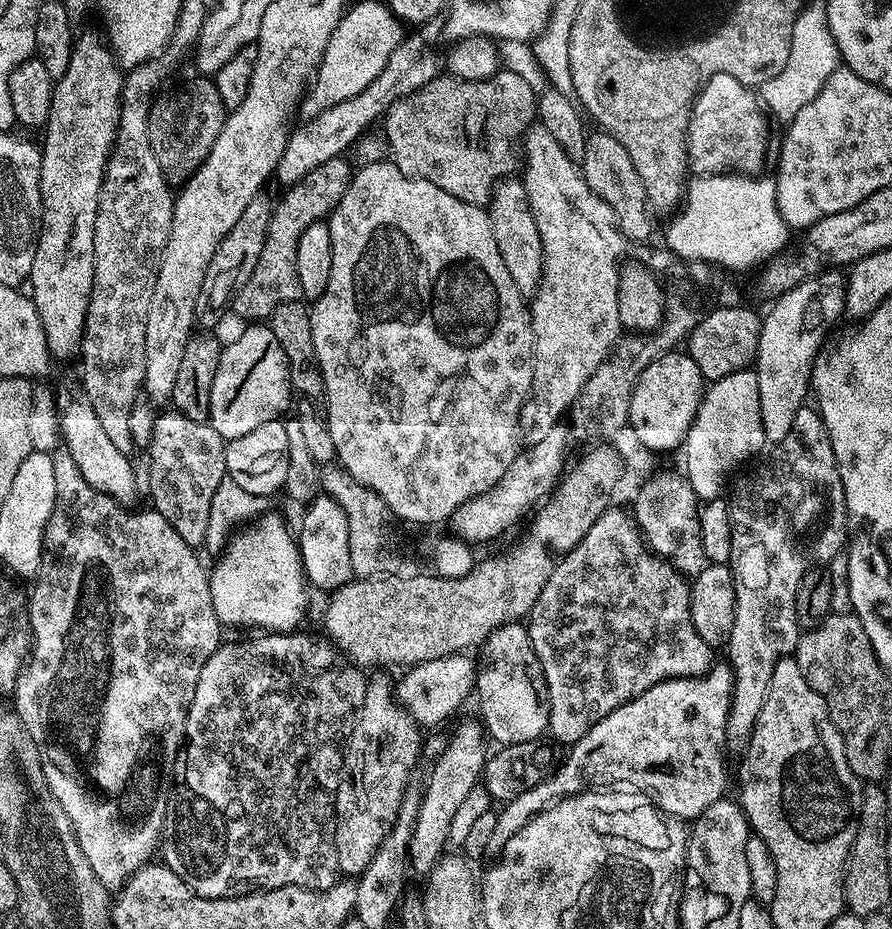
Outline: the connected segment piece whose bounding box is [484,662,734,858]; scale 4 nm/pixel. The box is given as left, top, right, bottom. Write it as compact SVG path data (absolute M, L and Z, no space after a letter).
M727 662L713 663L709 668L707 675L691 676L690 678L678 678L677 680L663 680L660 684L650 686L650 690L646 690L638 698L634 698L629 704L618 706L618 710L614 710L610 714L606 714L606 718L602 718L602 722L598 722L587 732L581 740L567 749L568 758L564 762L562 768L557 767L555 771L549 775L548 779L536 784L533 788L525 788L522 794L518 794L513 800L507 801L503 805L504 809L496 812L496 821L494 822L494 831L490 837L490 843L484 851L485 857L499 858L504 855L504 847L506 842L510 842L510 838L514 838L514 834L518 834L518 830L522 830L522 826L526 826L526 822L530 822L542 810L546 809L553 802L563 800L566 796L577 796L580 792L591 792L593 790L608 790L613 786L627 786L632 790L639 790L647 794L654 801L657 808L661 812L668 813L669 816L675 816L685 822L691 822L702 814L702 810L706 810L706 806L714 806L714 802L718 802L724 795L724 787L728 784L728 772L724 769L724 752L726 753L726 718L730 710L730 702L732 701L732 687L734 686L734 678L732 677L732 666Z

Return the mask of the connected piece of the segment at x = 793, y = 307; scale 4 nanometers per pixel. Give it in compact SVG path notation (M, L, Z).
M828 270L825 276L820 276L817 280L805 278L798 286L794 286L786 294L776 297L772 308L763 317L760 326L760 341L758 342L758 354L754 371L758 378L758 403L762 405L762 430L765 441L769 445L775 446L790 434L790 426L794 426L794 418L798 415L798 410L805 407L807 398L810 396L810 381L812 369L817 363L816 355L820 352L820 347L824 344L824 339L828 336L828 331L839 322L840 316L845 315L844 310L844 289L846 280L843 275L839 276L839 271Z

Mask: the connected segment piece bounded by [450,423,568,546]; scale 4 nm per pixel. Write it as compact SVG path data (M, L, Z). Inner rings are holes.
M563 423L555 424L553 428L547 429L541 435L544 437L533 448L528 448L525 452L524 449L517 451L514 462L510 462L510 466L506 466L506 474L502 474L502 478L498 478L498 482L494 486L490 486L490 490L486 490L486 494L478 494L478 498L470 498L470 502L458 506L458 510L454 510L450 521L453 532L451 535L455 539L464 540L473 546L484 544L487 540L496 540L507 528L514 527L524 515L527 517L541 501L551 496L553 488L560 483L566 471L564 459L568 456L568 432L564 427Z

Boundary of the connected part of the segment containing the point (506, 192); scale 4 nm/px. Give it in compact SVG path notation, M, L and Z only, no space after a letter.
M512 179L496 181L486 211L490 226L494 230L494 242L498 242L498 254L502 254L502 262L506 262L510 278L514 278L514 286L518 286L521 296L531 298L536 295L540 284L540 271L544 268L542 238L538 234L538 222L534 222L534 214L526 198L523 179Z

